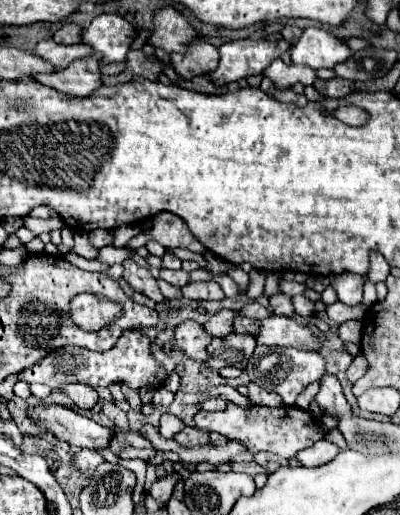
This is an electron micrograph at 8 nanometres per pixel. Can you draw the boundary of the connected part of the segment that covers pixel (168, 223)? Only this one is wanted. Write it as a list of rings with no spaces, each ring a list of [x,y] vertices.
[[[160,213],[158,219],[154,217],[152,227],[148,231],[138,233],[134,239],[130,239],[128,245],[132,249],[137,249],[145,246],[150,239],[158,241],[164,247],[184,247],[184,249],[190,249],[192,253],[206,251],[206,247],[192,237],[186,223],[178,215],[172,215],[172,213]]]

